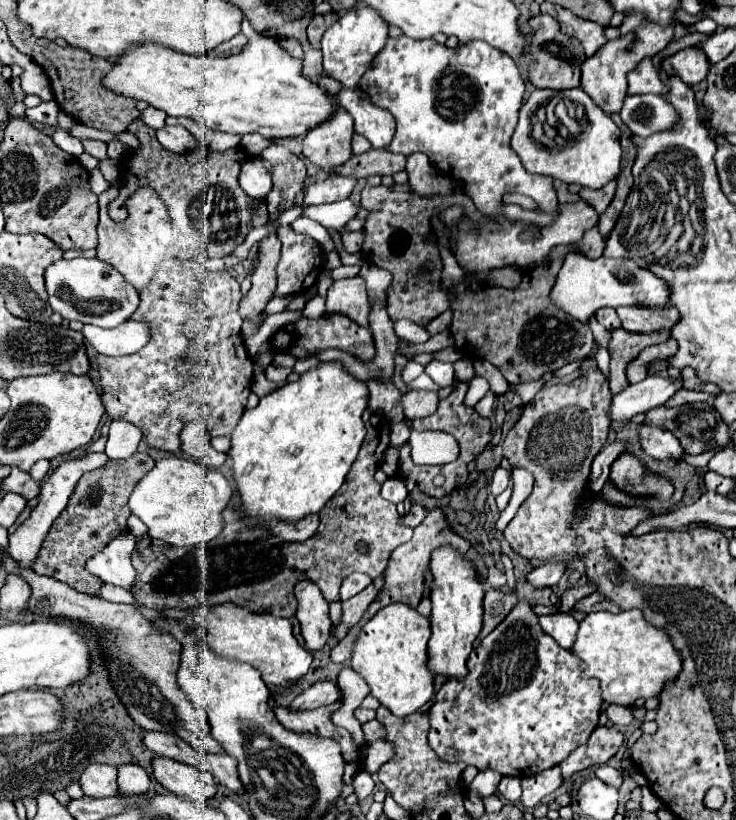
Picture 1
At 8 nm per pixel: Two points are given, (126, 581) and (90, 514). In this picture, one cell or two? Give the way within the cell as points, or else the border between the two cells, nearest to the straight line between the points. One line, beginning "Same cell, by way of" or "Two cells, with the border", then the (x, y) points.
Two cells, with the border (85, 563), (101, 551), (108, 543), (108, 540), (111, 540), (112, 536), (116, 535), (116, 532), (124, 531), (127, 528)

